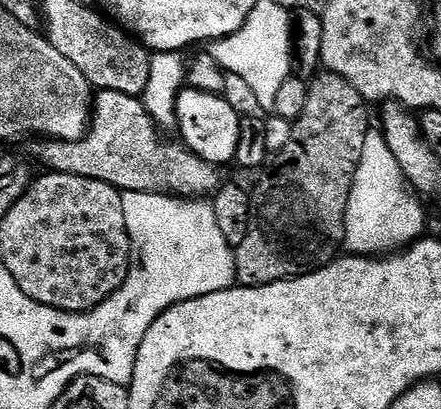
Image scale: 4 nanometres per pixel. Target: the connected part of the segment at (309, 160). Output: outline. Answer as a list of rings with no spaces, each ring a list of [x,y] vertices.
[[[331,73],[317,74],[309,82],[308,88],[310,98],[306,101],[306,110],[292,124],[290,141],[271,160],[270,166],[263,172],[265,175],[257,181],[256,188],[251,188],[250,229],[246,240],[233,252],[239,286],[261,287],[319,271],[337,258],[337,251],[343,246],[345,215],[354,185],[354,173],[358,173],[366,133],[370,129],[370,107],[362,93],[350,85],[350,81]]]

